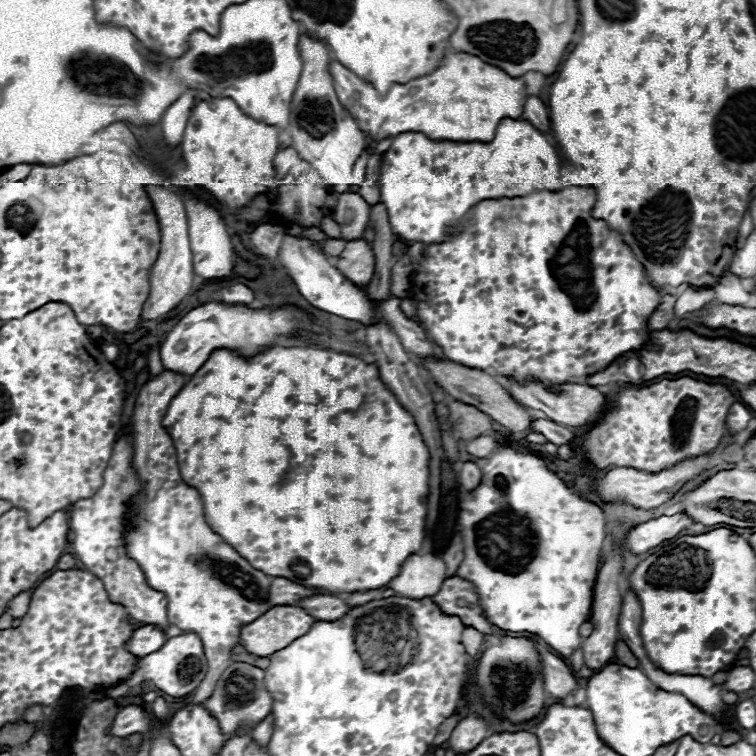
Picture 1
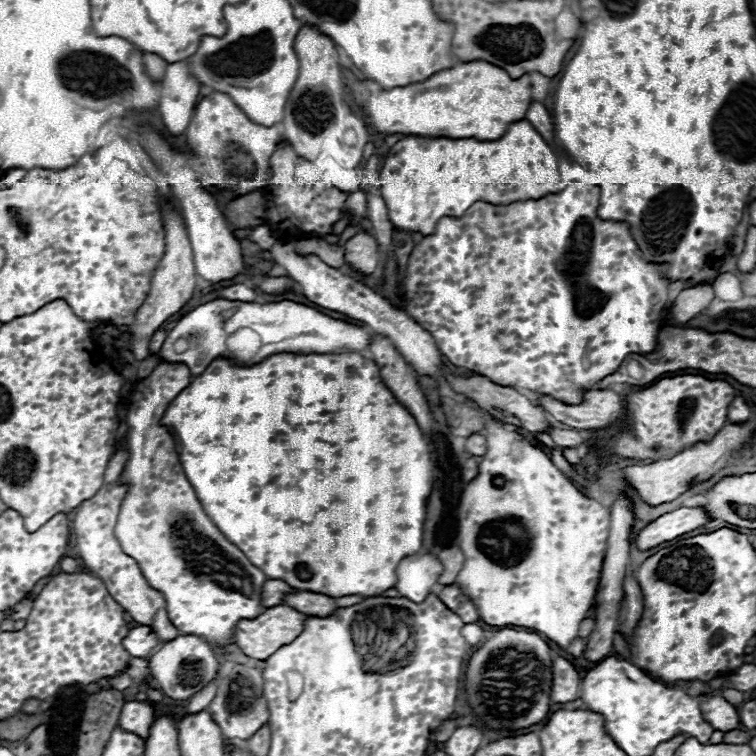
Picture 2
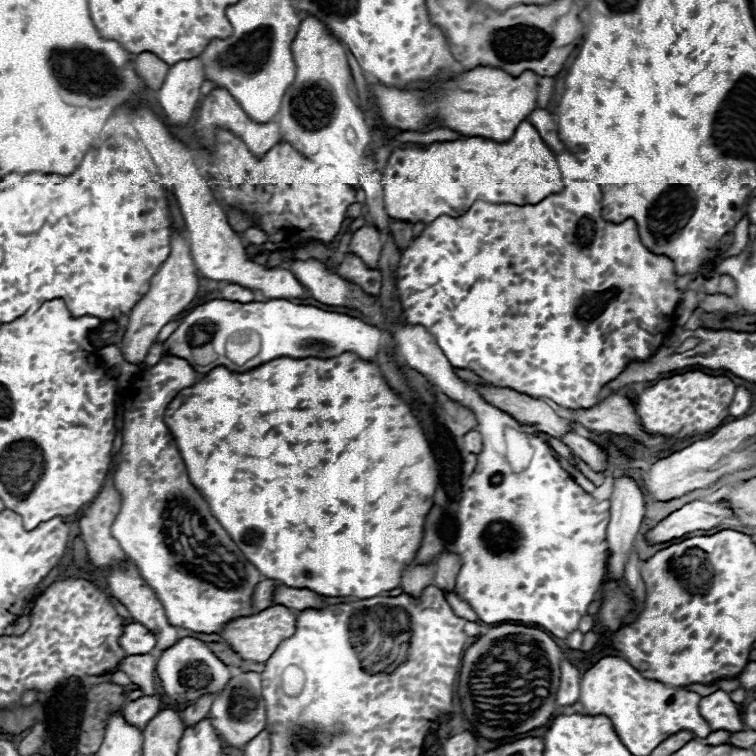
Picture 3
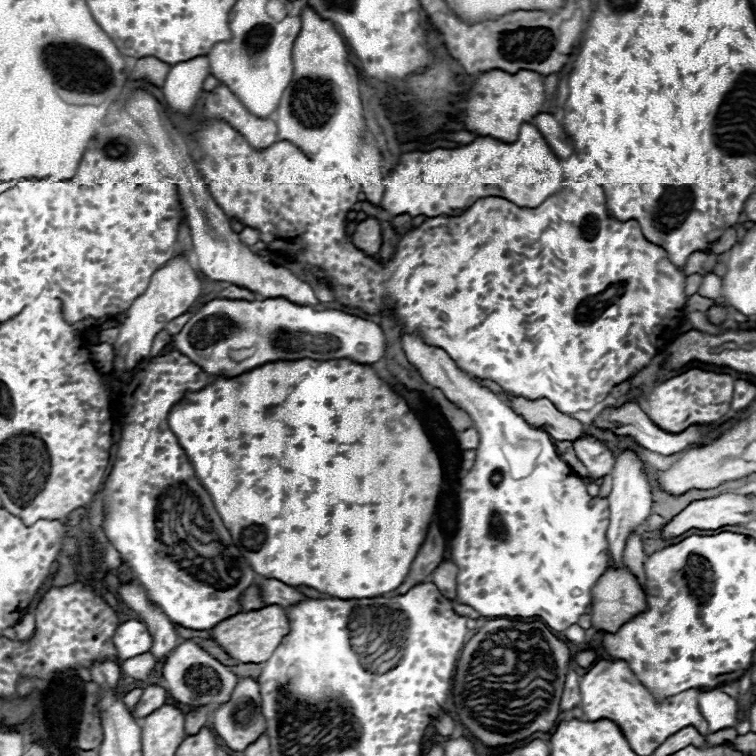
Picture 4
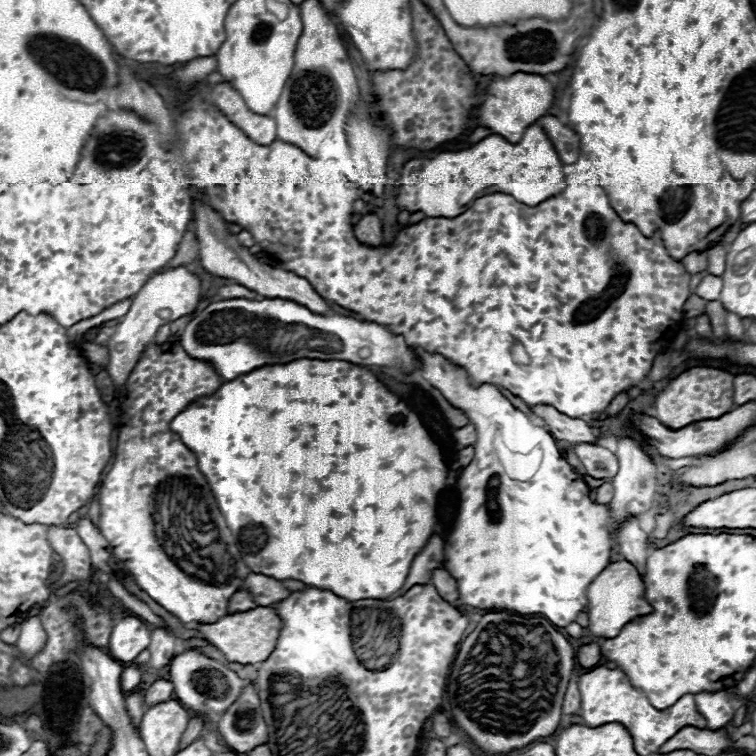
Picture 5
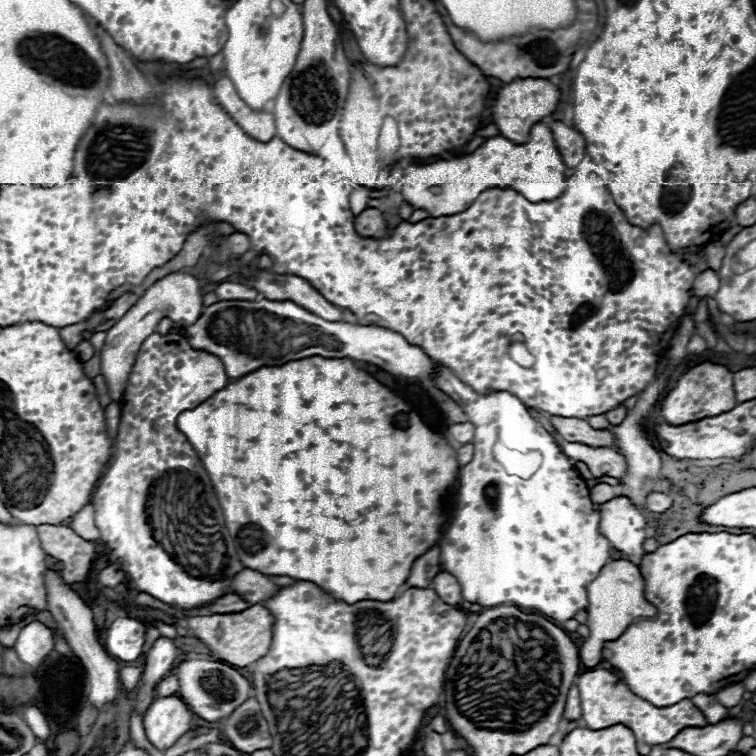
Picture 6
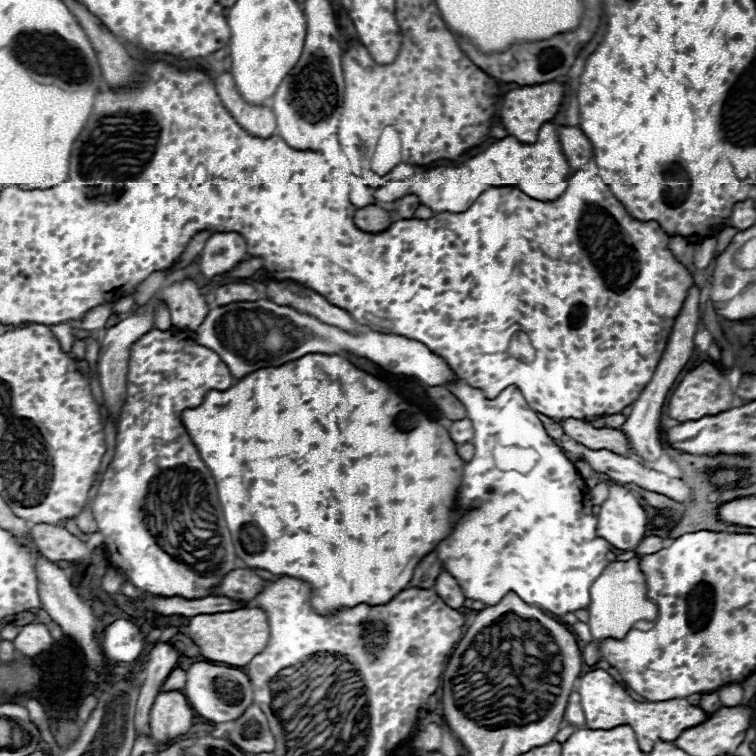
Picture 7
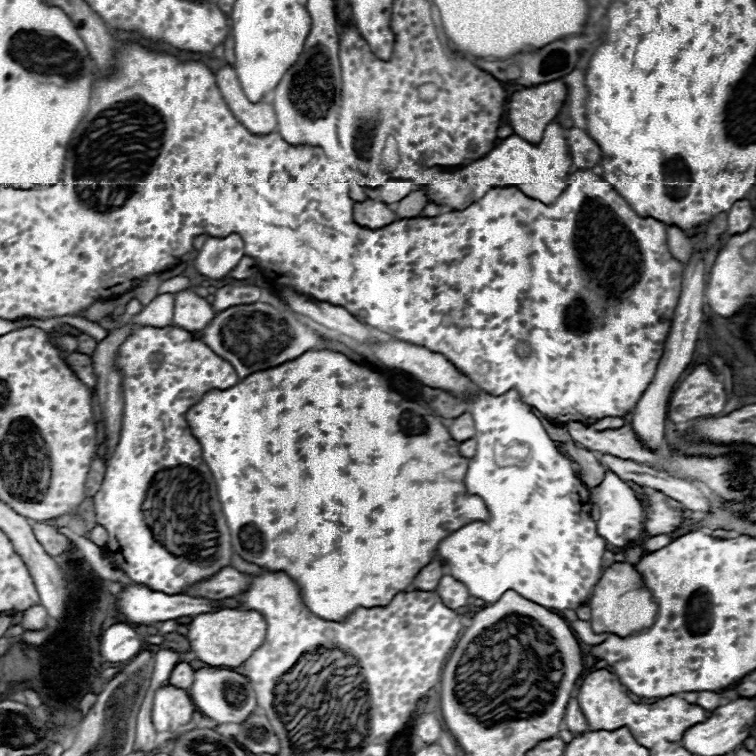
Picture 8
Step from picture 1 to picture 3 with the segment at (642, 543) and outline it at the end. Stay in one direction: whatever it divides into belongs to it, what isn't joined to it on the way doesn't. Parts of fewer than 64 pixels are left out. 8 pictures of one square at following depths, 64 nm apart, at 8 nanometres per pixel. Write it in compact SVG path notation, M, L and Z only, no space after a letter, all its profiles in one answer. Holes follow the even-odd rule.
M694 500L686 506L682 506L680 510L672 512L658 526L654 526L648 532L648 542L658 544L658 542L668 542L672 538L680 538L692 530L710 530L726 518L734 518L728 502L724 502L724 500L718 500L718 502Z

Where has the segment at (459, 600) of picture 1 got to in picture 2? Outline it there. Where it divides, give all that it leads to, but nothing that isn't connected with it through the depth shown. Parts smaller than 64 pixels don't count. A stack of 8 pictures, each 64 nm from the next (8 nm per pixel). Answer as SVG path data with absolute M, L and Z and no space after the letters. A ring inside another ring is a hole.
M456 584L452 586L444 586L440 592L438 592L440 600L454 612L458 614L466 624L478 624L480 622L480 616L478 616L478 610L476 606L460 592L460 588Z

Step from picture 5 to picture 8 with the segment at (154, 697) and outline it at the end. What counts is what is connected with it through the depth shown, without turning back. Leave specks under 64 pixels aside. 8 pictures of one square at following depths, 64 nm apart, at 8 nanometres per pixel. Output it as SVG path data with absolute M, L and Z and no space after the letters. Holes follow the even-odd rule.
M178 662L170 674L170 680L168 680L172 686L178 686L178 688L184 688L188 690L194 682L194 668L188 664L188 662Z

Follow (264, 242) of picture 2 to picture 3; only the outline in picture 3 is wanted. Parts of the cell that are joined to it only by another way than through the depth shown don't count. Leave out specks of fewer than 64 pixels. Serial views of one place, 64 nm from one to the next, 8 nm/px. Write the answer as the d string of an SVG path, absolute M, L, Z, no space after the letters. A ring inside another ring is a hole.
M248 228L246 232L242 232L242 240L246 244L264 244L264 242L268 242L268 236L260 228Z

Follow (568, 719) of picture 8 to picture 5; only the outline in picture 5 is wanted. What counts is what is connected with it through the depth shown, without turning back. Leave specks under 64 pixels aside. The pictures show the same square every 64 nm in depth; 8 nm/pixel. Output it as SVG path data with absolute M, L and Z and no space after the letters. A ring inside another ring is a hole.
M572 678L566 690L566 696L564 696L562 714L578 714L578 710L580 710L580 692L578 692L576 678Z

